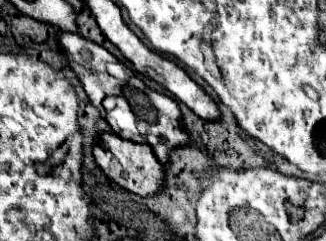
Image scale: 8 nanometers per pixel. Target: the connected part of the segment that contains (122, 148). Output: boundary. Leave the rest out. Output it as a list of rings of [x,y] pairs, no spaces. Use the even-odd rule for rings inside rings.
[[[102,134],[100,142],[106,148],[94,146],[94,158],[96,158],[96,164],[102,168],[102,172],[110,180],[114,180],[122,188],[126,188],[128,192],[134,192],[138,196],[156,194],[156,190],[160,190],[160,186],[164,186],[164,168],[158,162],[158,158],[152,154],[152,148],[148,144],[136,144],[130,140],[122,140],[116,134]]]

